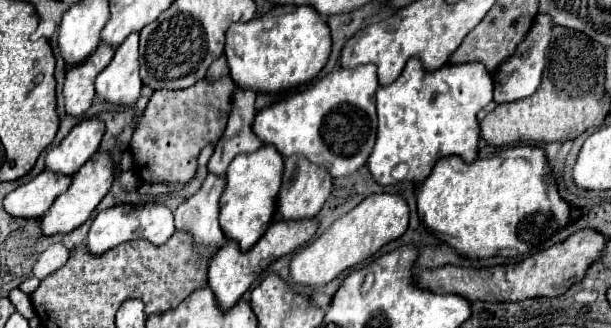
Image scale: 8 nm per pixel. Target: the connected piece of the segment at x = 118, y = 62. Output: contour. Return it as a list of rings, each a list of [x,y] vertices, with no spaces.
[[[135,31],[117,47],[111,63],[97,75],[95,91],[115,105],[135,105],[141,93],[139,77],[139,33]]]

